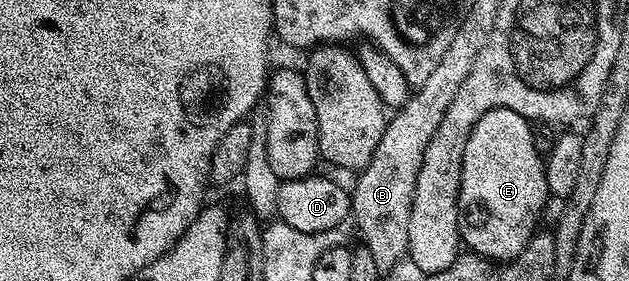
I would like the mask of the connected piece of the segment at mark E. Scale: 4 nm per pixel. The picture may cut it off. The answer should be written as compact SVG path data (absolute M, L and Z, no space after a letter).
M494 108L481 114L469 134L469 142L465 142L459 191L459 234L462 243L470 251L488 262L506 262L521 254L521 250L525 250L525 246L540 227L539 215L542 214L547 200L549 201L543 169L545 160L541 152L539 156L539 148L535 145L531 128L532 121L526 120L512 108Z

